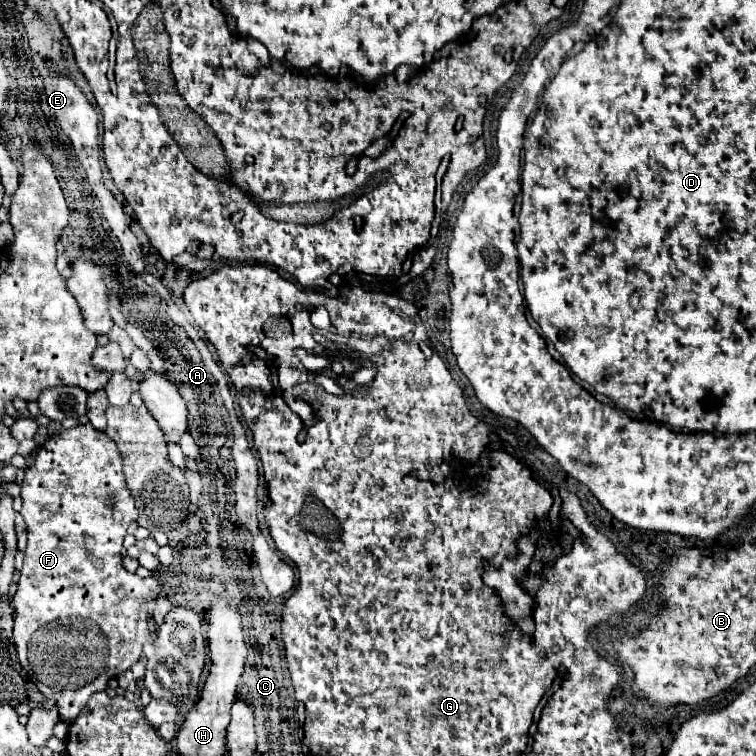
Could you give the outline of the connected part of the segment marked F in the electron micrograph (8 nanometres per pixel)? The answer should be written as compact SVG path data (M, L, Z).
M91 423L77 425L73 429L61 431L59 435L49 437L39 447L33 465L25 471L25 479L23 479L23 487L21 487L21 499L23 499L21 515L23 515L25 523L27 523L27 529L29 529L29 541L27 541L27 549L25 549L25 563L23 563L23 569L21 569L21 581L19 581L17 593L15 593L15 625L13 625L15 649L17 649L17 657L19 657L21 667L37 683L35 687L43 693L43 697L55 701L61 721L63 723L73 723L75 717L79 715L79 711L85 707L87 699L95 691L105 691L109 679L125 673L139 659L139 655L143 651L143 645L149 643L149 639L151 639L147 610L153 611L151 601L161 593L161 585L159 585L159 581L155 577L141 579L137 573L129 573L129 571L123 569L123 563L121 563L121 559L123 559L121 557L123 537L127 533L129 523L133 523L137 519L135 499L131 497L131 491L127 489L127 483L123 481L123 457L121 457L119 449L117 449L115 441L111 441L105 433L93 429Z

